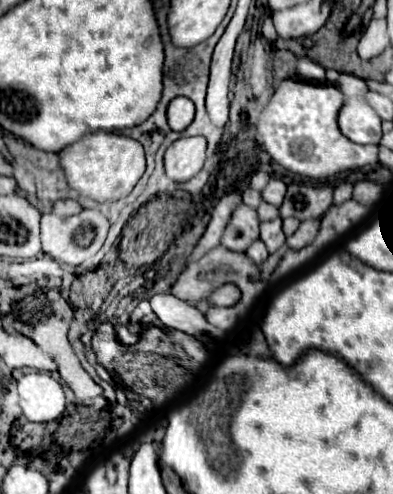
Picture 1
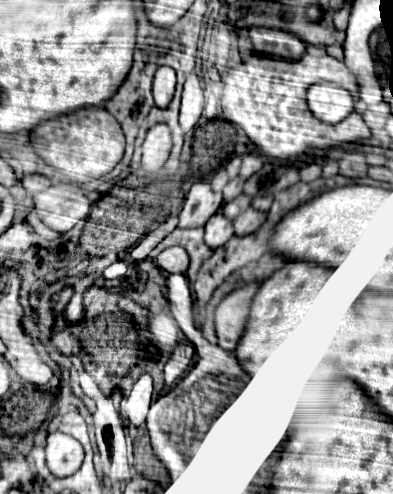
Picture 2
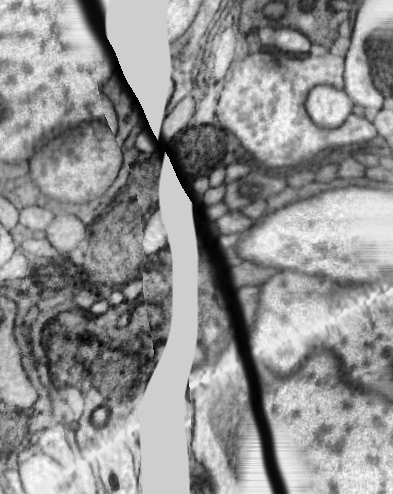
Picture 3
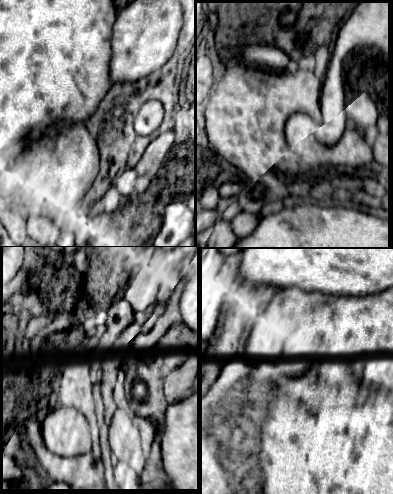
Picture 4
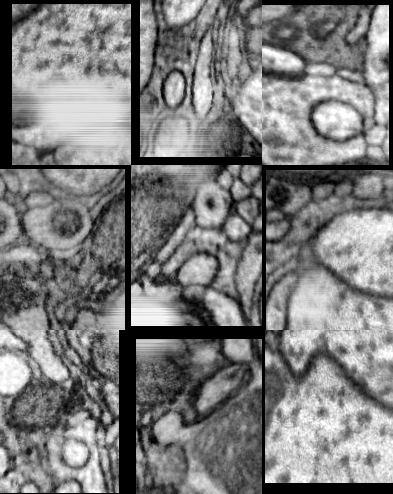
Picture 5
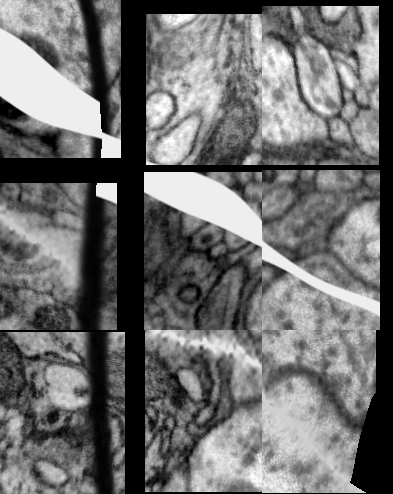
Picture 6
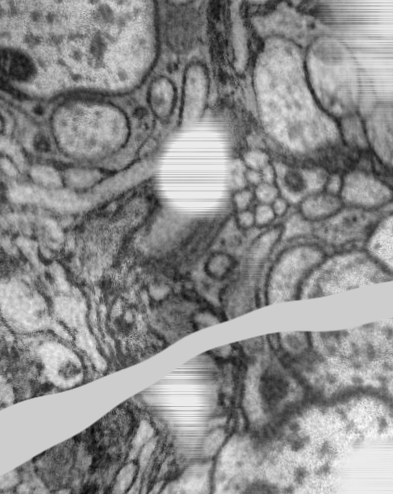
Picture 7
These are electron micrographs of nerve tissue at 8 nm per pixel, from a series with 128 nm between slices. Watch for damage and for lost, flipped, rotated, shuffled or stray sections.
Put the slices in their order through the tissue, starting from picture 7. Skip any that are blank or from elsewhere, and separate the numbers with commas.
7, 6, 1, 5, 2, 3, 4

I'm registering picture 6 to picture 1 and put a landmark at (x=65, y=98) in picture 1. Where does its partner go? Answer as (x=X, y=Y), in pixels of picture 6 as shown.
(x=72, y=55)

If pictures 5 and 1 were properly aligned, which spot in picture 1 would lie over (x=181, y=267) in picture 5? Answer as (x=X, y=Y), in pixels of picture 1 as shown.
(x=191, y=290)

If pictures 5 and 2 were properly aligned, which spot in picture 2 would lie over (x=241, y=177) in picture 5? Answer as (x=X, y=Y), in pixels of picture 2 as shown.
(x=244, y=174)

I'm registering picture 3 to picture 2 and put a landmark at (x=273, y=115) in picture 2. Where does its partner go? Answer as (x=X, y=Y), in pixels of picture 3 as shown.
(x=275, y=121)

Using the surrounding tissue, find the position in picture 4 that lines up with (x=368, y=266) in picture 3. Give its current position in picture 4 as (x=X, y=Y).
(x=371, y=277)

